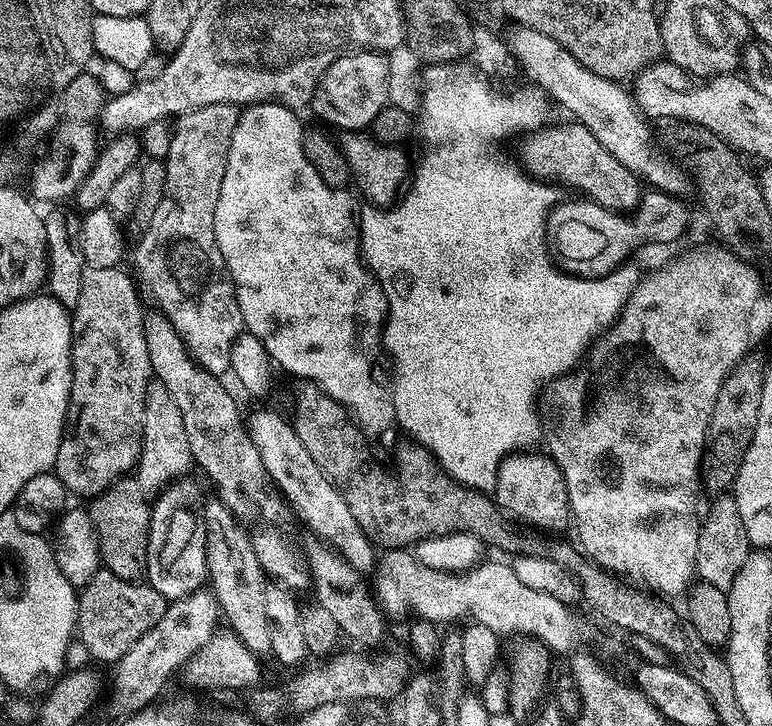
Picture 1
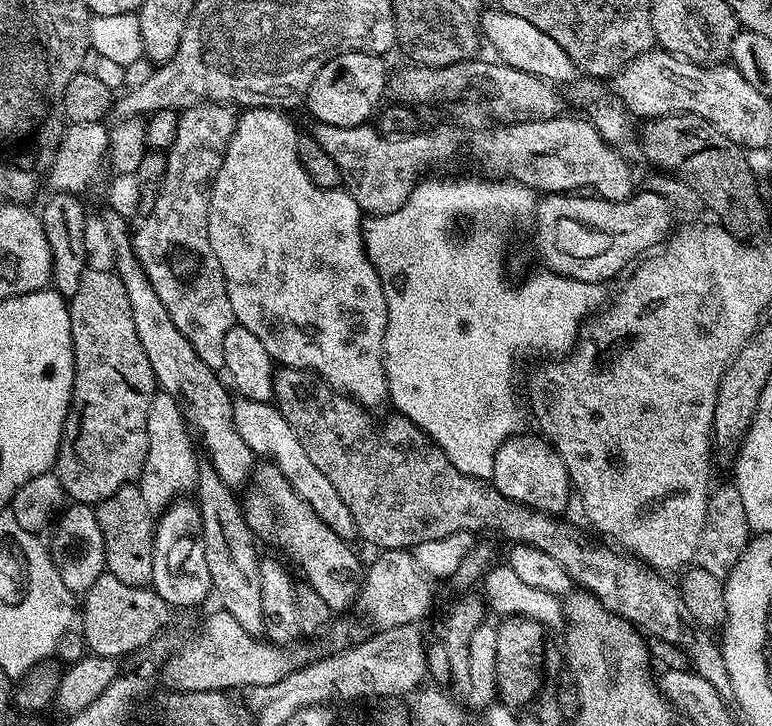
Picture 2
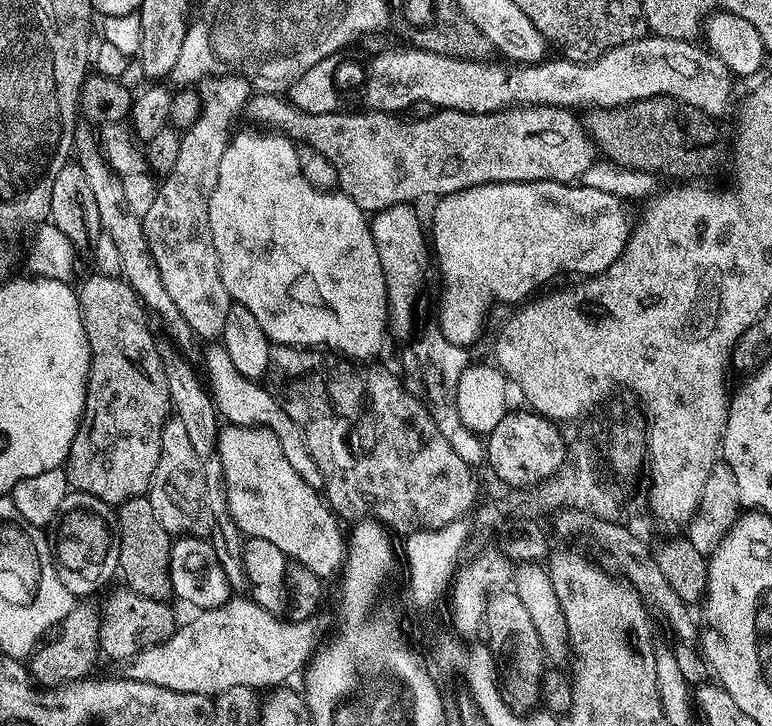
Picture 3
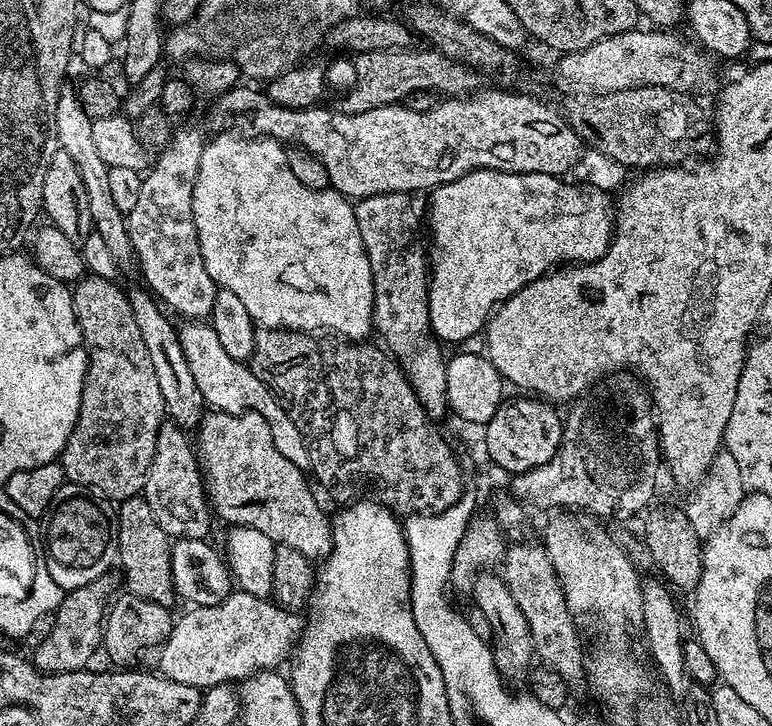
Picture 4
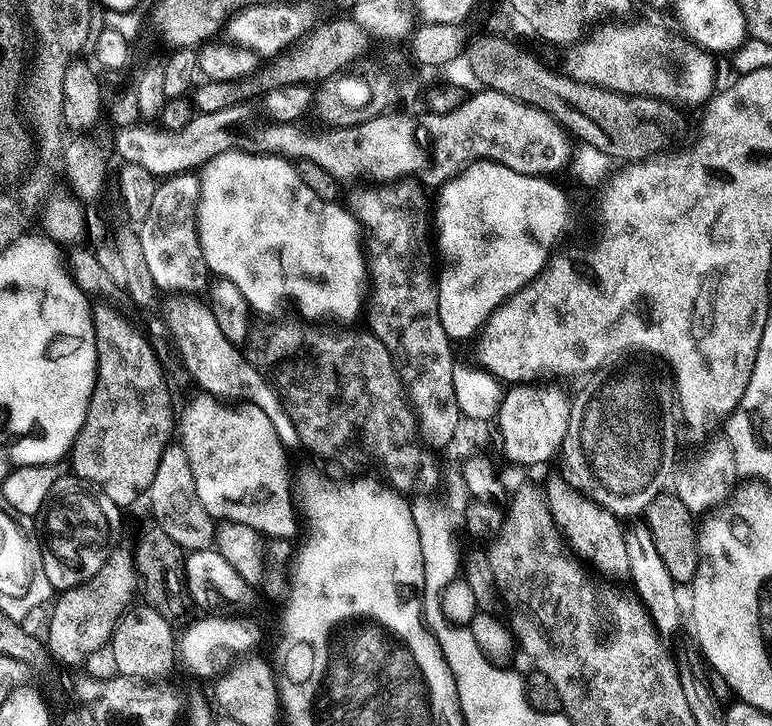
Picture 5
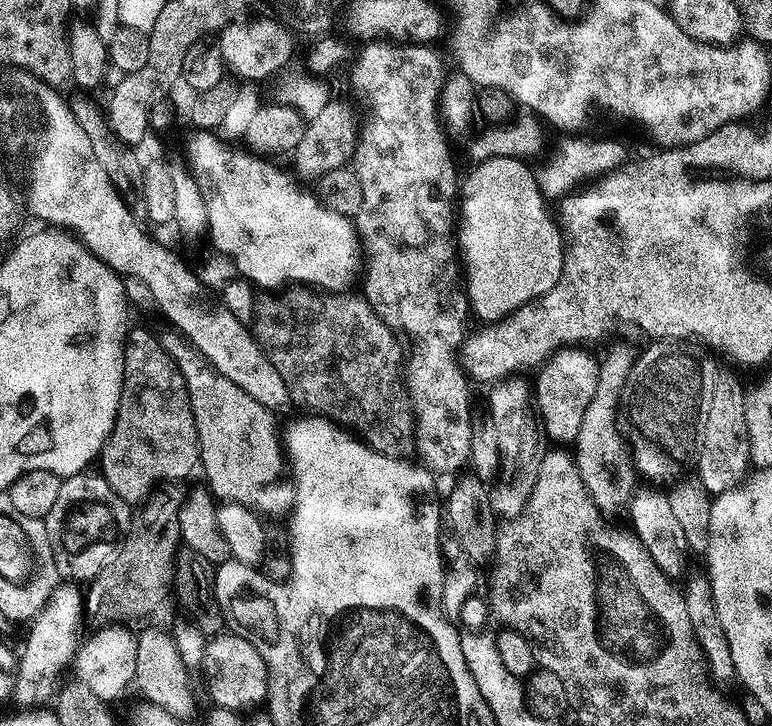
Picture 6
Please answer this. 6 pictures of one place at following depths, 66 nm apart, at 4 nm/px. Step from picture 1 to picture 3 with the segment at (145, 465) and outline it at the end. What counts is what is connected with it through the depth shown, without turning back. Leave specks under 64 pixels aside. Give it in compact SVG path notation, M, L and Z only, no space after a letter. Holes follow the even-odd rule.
M178 418L166 419L160 434L158 466L154 466L154 474L150 478L146 495L154 510L154 518L158 518L160 525L170 534L211 537L214 525L210 510L206 506L205 467L205 461L200 460L198 454L194 454L194 446L190 442L186 425Z

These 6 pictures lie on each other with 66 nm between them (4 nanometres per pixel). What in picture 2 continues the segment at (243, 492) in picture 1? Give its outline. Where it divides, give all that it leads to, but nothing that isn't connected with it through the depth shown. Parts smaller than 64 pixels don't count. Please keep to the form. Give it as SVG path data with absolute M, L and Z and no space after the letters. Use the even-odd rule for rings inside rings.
M116 211L106 212L102 217L116 251L114 271L126 286L132 317L138 330L138 342L142 342L146 350L146 358L150 358L150 366L156 375L157 385L179 399L189 425L194 429L202 448L204 443L204 448L212 459L209 460L211 468L220 475L222 482L226 482L229 488L239 490L247 480L249 483L253 475L254 453L252 447L242 438L242 434L238 434L234 424L233 393L231 392L231 396L224 389L223 382L216 377L219 376L217 369L206 366L206 362L198 358L194 346L190 346L182 330L174 326L174 318L170 318L170 310L166 310L162 298L154 292L154 286L148 281L146 270L140 265L140 259L136 256L130 228L128 232L129 221Z

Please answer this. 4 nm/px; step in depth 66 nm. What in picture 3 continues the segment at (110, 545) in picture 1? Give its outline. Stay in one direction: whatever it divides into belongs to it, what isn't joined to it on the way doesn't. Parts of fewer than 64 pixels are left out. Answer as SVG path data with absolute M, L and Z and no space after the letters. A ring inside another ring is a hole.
M147 495L135 496L134 498L130 498L129 500L124 501L123 504L119 505L118 511L116 512L116 530L118 533L118 562L120 563L118 572L121 577L124 575L123 583L127 585L127 587L131 588L133 592L142 594L146 598L150 598L151 600L167 601L169 597L172 596L172 583L169 580L168 574L168 558L170 556L170 550L172 549L172 540L170 539L170 533L167 532L167 530L158 522L158 518L154 518L154 510L150 507Z

